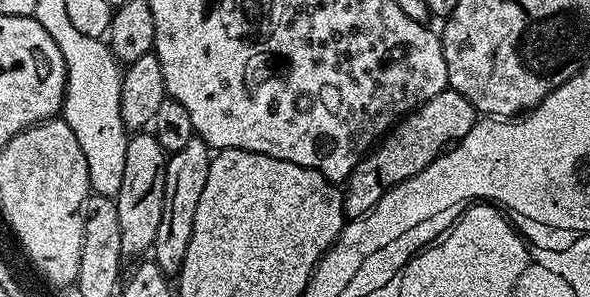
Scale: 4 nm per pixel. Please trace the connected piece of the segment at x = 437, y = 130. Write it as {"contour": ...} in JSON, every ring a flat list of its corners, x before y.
{"contour":[[449,87,442,89,440,95,428,99,417,109,410,110,371,148,370,152,356,163,356,167,344,182,342,189,342,209,347,218,362,217,372,211,375,203,382,198,393,185,404,179,412,179,428,163,442,156,447,147,462,140,468,131,472,131,476,120,476,110,464,95]]}

